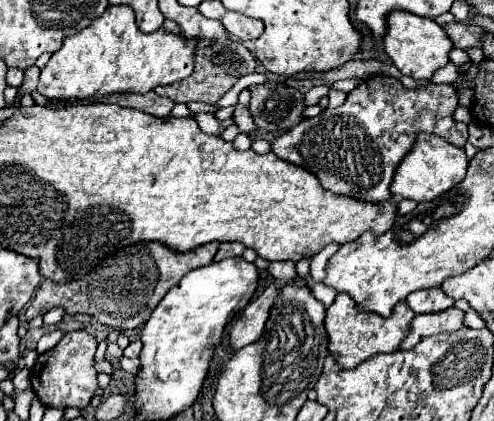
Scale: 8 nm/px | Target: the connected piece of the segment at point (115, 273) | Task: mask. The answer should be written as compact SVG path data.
M139 243L125 247L105 259L95 271L91 271L87 277L59 285L55 281L45 279L31 305L25 311L25 319L31 321L37 315L45 315L47 311L61 307L65 313L75 315L75 313L87 313L95 317L99 323L121 329L121 331L131 331L147 323L147 317L153 313L157 303L163 299L163 295L191 269L205 267L213 261L217 253L219 243L207 243L191 253L173 253L171 249L165 249L163 245L157 243Z

